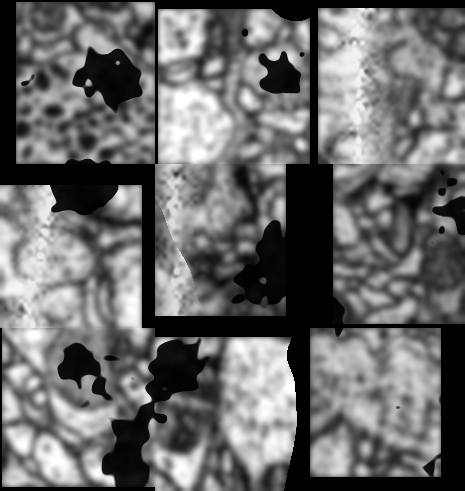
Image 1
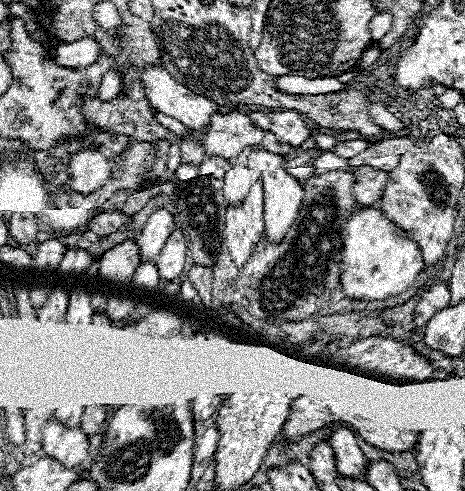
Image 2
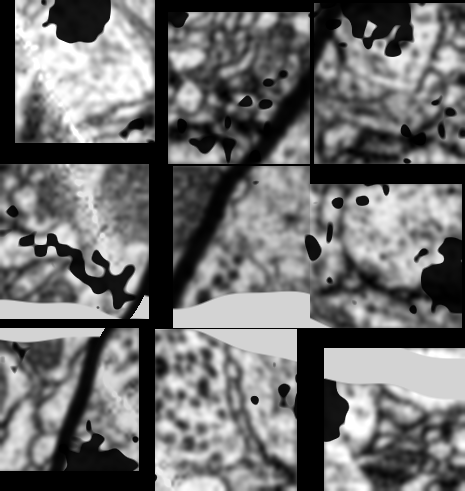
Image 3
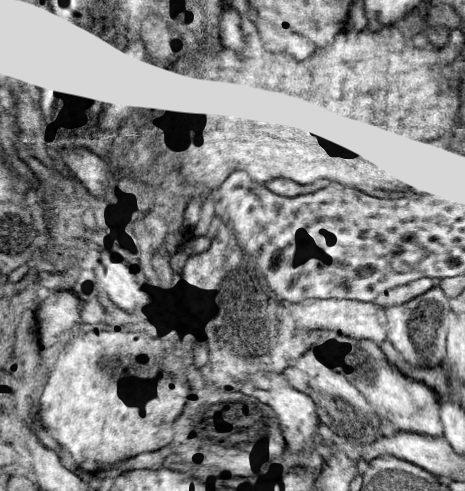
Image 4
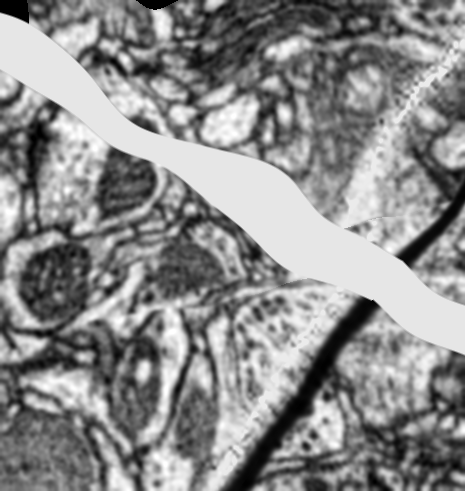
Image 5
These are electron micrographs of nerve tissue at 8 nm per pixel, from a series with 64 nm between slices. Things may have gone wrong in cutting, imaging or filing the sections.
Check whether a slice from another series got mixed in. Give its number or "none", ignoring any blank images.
2

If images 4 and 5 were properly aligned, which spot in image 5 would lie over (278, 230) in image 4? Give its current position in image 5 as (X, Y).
(284, 321)

